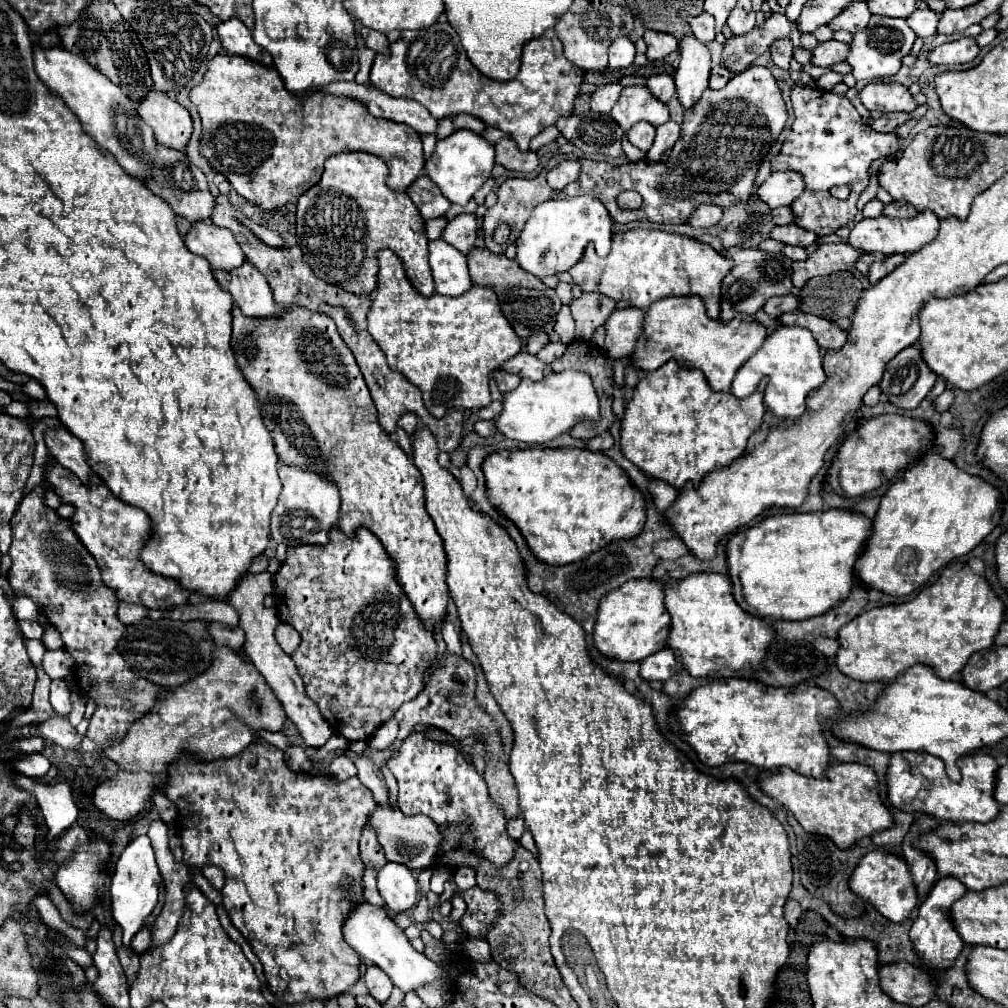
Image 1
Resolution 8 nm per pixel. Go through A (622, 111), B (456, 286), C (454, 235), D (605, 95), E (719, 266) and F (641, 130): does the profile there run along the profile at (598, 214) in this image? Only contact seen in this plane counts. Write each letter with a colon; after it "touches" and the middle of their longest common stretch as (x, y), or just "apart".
A: apart
B: apart
C: apart
D: apart
E: touches (594, 250)
F: apart

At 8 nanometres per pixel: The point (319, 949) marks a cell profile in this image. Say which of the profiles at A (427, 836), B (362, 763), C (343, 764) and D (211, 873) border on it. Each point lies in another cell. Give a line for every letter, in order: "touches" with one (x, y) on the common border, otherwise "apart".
A: touches (368, 814)
B: touches (367, 788)
C: touches (343, 780)
D: touches (220, 868)

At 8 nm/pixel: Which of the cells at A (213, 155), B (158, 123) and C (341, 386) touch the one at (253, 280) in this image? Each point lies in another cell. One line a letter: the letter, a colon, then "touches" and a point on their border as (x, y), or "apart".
A: apart
B: apart
C: touches (253, 316)

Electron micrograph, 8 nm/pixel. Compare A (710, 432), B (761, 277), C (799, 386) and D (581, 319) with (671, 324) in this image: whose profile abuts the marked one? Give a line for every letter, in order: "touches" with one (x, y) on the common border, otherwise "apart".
A: touches (706, 380)
B: touches (735, 316)
C: touches (746, 360)
D: apart

